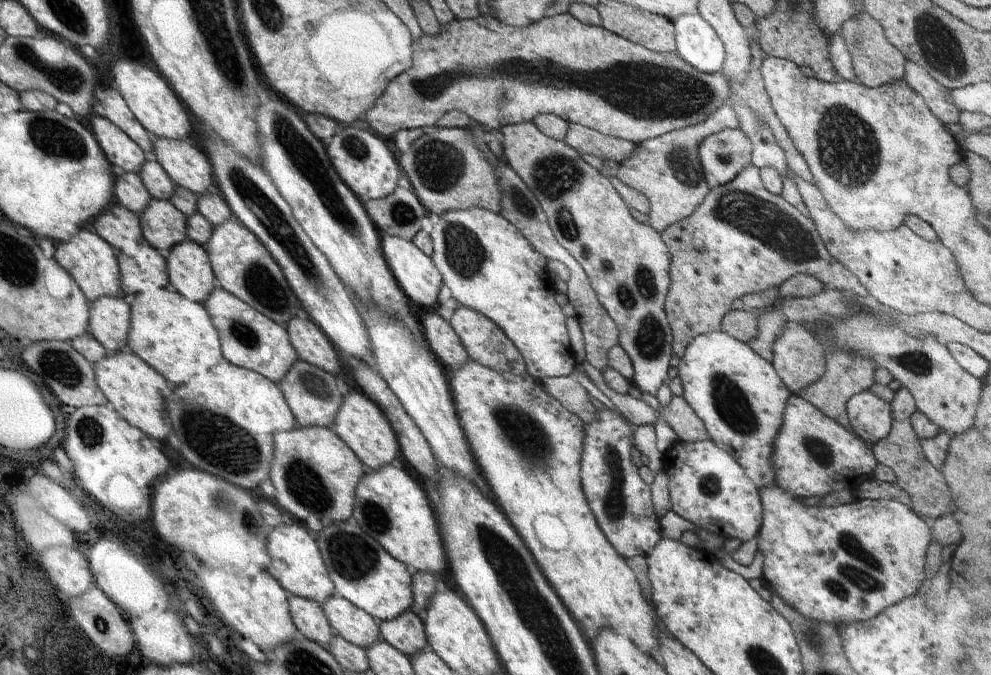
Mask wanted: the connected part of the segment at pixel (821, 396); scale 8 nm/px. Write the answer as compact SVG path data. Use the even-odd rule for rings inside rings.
M844 350L828 352L825 356L825 371L821 375L820 380L816 380L812 386L806 386L797 395L800 398L804 398L806 402L810 402L812 406L816 406L828 418L836 420L848 432L855 434L854 429L850 426L850 422L848 422L847 402L855 394L869 390L870 386L875 383L873 381L873 373L876 369L874 360L858 358L854 352L844 352Z

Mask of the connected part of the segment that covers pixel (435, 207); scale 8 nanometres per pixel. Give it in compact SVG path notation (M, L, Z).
M434 128L431 133L423 133L416 142L403 147L398 154L398 164L408 175L413 192L428 212L440 216L448 210L468 210L474 206L494 214L501 211L498 178L484 158L484 152L476 146L469 129Z

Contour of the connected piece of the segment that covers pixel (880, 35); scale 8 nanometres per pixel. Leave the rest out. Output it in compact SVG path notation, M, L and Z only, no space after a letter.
M863 13L858 18L852 17L848 21L844 21L839 33L850 53L854 72L860 78L862 85L874 88L902 80L906 58L888 42L882 26L870 14Z

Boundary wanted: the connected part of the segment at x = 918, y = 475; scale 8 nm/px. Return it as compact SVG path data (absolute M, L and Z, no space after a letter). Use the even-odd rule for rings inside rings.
M901 387L895 392L894 400L890 403L892 412L892 426L888 436L873 445L873 454L878 463L892 468L898 486L912 498L912 509L923 518L933 520L936 517L959 513L959 509L952 499L952 492L946 484L941 470L934 468L924 456L920 446L920 439L916 436L910 417L917 410L914 397L907 388Z

